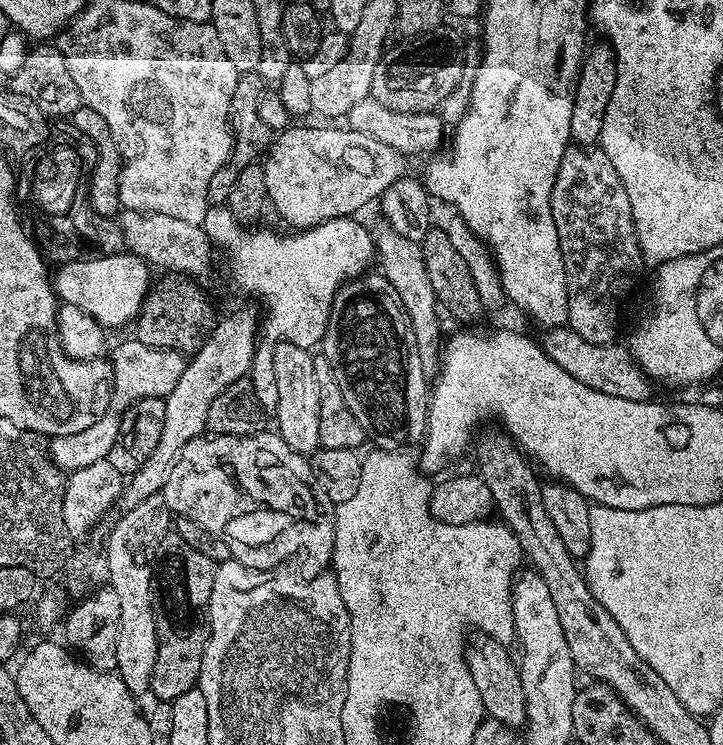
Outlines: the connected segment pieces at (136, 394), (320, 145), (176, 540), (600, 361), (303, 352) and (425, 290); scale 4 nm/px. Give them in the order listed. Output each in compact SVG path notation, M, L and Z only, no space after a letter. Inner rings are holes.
M135 338L124 340L110 355L112 365L112 397L110 406L94 426L82 430L78 434L62 434L53 436L47 441L49 456L61 472L71 474L82 470L82 466L90 466L93 462L108 459L110 446L114 446L114 438L118 438L118 426L122 422L122 414L136 400L142 398L166 397L177 386L185 368L185 357L173 352L170 348L155 348L138 342Z
M295 126L289 127L273 139L262 163L269 205L273 209L276 207L277 214L289 220L296 230L313 228L322 220L333 220L339 216L355 217L359 208L366 207L371 200L372 203L379 201L385 190L406 174L406 158L402 153L366 134L353 132L347 126L324 128L321 132L303 132Z
M169 534L161 540L156 551L156 562L154 565L154 599L156 602L156 629L158 630L158 658L154 662L154 674L150 678L151 695L156 695L155 699L160 702L171 702L177 700L182 694L193 691L197 687L202 670L202 654L206 650L208 641L208 603L210 602L210 590L214 590L214 574L216 573L217 561L206 558L206 554L201 554L194 550L194 546L186 546L182 537Z
M556 326L545 340L542 340L544 352L551 360L558 362L570 378L578 378L582 386L590 386L590 390L602 390L602 394L614 394L614 398L630 398L631 400L653 399L653 381L644 375L639 362L632 356L627 347L620 342L613 342L607 346L588 342L572 328Z
M288 341L273 345L274 378L277 379L278 402L274 409L277 433L295 452L309 455L319 449L321 436L321 386L316 362L309 349Z
M392 228L375 229L374 248L378 253L378 264L382 274L395 286L406 310L412 319L414 338L418 342L418 358L422 362L425 376L432 378L440 370L442 359L442 336L440 340L440 316L436 313L438 301L436 291L430 282L430 274L426 270L424 250L419 243L416 244L408 236L395 232ZM384 267L384 268L383 268Z

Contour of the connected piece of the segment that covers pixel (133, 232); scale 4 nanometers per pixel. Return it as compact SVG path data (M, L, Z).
M127 210L119 213L118 223L122 230L125 249L153 269L165 268L163 271L168 274L200 278L203 272L208 272L212 268L214 245L201 225L182 222L182 218L170 218L170 214Z

